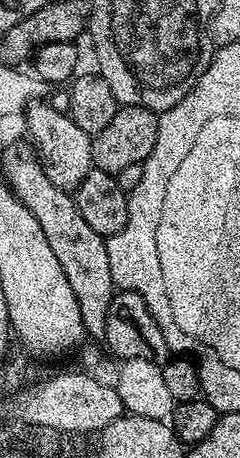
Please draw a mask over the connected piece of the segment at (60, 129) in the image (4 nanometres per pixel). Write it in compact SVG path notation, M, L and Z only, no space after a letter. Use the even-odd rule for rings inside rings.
M37 101L24 111L26 118L26 130L30 133L29 141L32 143L39 163L47 178L61 190L73 192L78 185L88 176L88 172L94 166L92 160L91 135L84 132L84 128L76 128L69 113L61 114L50 106L49 101Z

